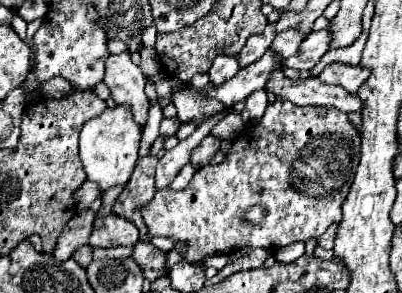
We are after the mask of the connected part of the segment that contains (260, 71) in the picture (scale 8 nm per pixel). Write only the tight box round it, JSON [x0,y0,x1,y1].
[170,52,280,108]

